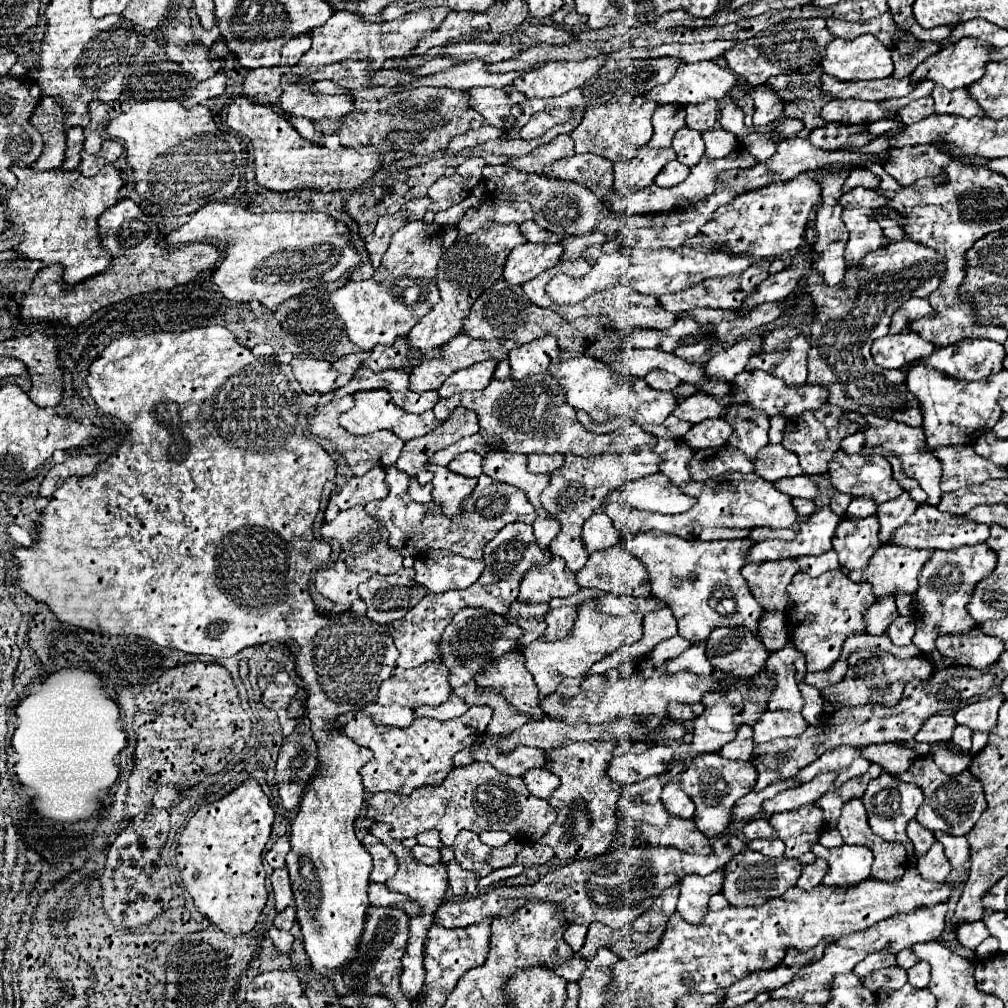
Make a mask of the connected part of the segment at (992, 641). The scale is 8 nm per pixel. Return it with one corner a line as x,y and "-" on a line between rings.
977,628
959,636
941,636
937,640
937,650
945,658
969,656
973,668
987,668
997,662
1004,651
1004,643
999,638
983,633
977,636

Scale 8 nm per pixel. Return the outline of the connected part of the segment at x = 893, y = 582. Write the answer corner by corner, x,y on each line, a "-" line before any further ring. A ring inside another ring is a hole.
885,544
877,550
877,554
869,560
869,564
857,572
849,572
847,576
851,580
861,580
861,582
869,582
873,586
873,592
875,592
875,598
881,600
883,596
889,596
889,594
913,594
917,590
917,578
919,578
919,572
923,568
923,564
929,560
931,552
917,552
913,548
901,548
901,546
893,546
893,544

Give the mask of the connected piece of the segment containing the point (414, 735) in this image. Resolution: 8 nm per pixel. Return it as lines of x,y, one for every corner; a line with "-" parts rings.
471,706
463,716
453,720
437,722
433,718
415,718
409,728
385,728
381,724
373,724
367,712
357,710
347,722
339,726
339,730
359,746
373,750
373,758
363,766
365,792
411,794
421,786
439,786
453,770
455,752
469,748
485,734
491,714
493,710
489,706

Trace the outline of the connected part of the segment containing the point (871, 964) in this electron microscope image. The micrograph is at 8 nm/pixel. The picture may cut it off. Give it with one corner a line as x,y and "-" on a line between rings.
873,952
869,954
865,960
861,960
857,966
855,966
855,974
861,978
873,970
881,970
881,968
889,968
889,966
897,966
897,954
895,952

